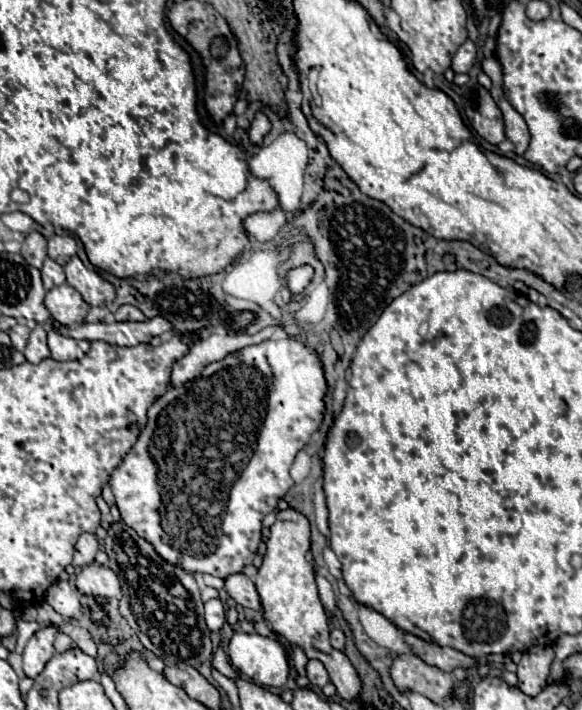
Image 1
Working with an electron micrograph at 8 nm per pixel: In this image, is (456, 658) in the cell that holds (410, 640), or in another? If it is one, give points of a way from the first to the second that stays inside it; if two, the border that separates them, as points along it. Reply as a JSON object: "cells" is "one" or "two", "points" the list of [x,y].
{"cells":"one","points":[[434,652]]}

